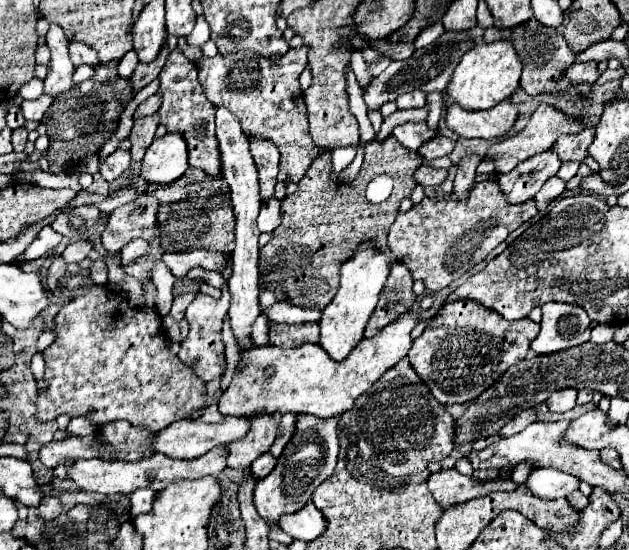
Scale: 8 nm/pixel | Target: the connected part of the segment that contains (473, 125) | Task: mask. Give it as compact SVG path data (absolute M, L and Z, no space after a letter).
M502 101L492 109L484 111L466 111L458 105L446 107L446 127L452 129L458 137L482 137L494 139L510 131L518 115L518 109L512 101Z

